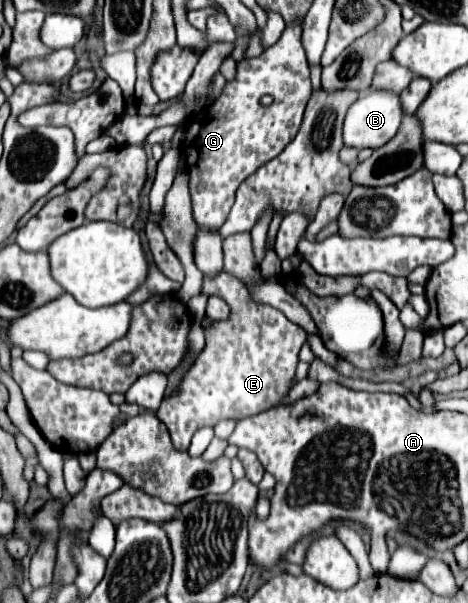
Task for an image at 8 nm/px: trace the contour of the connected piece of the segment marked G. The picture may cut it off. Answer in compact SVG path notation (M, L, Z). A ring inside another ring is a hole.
M302 23L286 27L282 37L260 57L242 59L236 67L236 77L226 81L220 97L200 113L188 117L180 153L188 173L192 217L198 227L214 227L214 231L218 231L234 205L238 185L260 165L280 155L296 137L304 107L312 95L310 69L306 53L302 51L300 31ZM266 93L274 97L270 107L260 105L260 97Z

